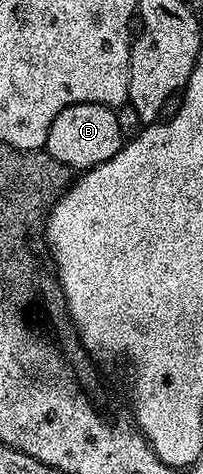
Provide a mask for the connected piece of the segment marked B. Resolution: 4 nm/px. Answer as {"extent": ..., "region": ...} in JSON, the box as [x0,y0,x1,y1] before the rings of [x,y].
{"extent":[46,103,125,173],"region":[[[78,103],[69,105],[57,113],[53,125],[49,125],[46,151],[57,157],[59,164],[75,165],[79,173],[101,165],[113,157],[123,147],[125,134],[119,119],[112,108],[100,103]]]}

